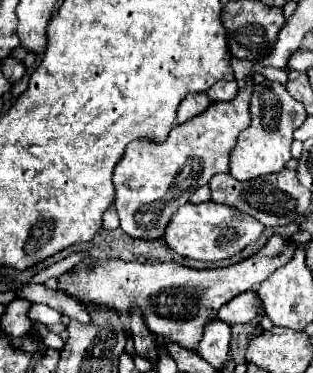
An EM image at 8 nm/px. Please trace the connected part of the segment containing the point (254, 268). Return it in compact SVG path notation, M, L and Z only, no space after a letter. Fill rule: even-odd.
M271 235L269 241L251 257L241 263L217 269L191 269L177 263L125 263L121 259L111 259L95 265L93 269L81 267L79 271L71 271L59 277L59 289L81 299L83 303L95 303L97 307L113 307L119 313L129 313L133 305L143 311L145 325L155 335L169 339L189 351L195 351L201 341L203 329L209 319L215 319L221 305L245 293L249 289L257 289L273 271L289 263L295 253L295 245L291 237Z

